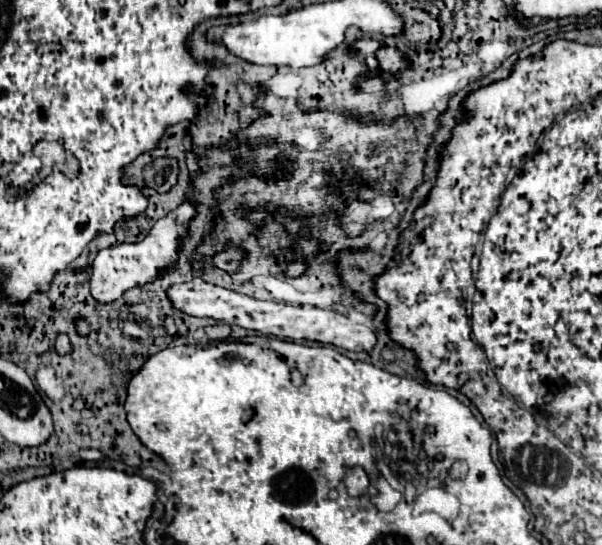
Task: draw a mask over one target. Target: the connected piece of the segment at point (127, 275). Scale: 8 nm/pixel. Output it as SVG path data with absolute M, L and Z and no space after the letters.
M183 204L163 220L159 220L149 236L139 244L119 244L113 248L99 250L95 262L93 262L93 276L91 276L91 294L97 302L113 302L117 300L125 290L133 286L141 286L145 282L151 282L153 278L161 276L161 270L165 266L171 266L177 258L177 238L185 234L187 220L193 216L193 206Z

